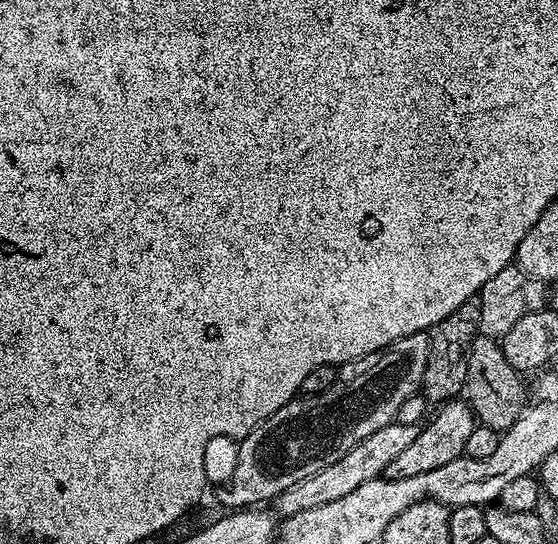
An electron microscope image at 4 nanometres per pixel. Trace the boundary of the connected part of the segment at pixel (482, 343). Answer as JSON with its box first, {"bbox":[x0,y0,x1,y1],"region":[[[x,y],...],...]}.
{"bbox":[464,335,526,431],"region":[[[477,335],[474,340],[468,342],[466,352],[468,358],[464,387],[477,422],[497,431],[509,429],[526,405],[524,385],[520,382],[523,381],[521,374],[517,373],[514,367],[510,367],[510,363],[506,363],[506,355],[497,338]]]}

